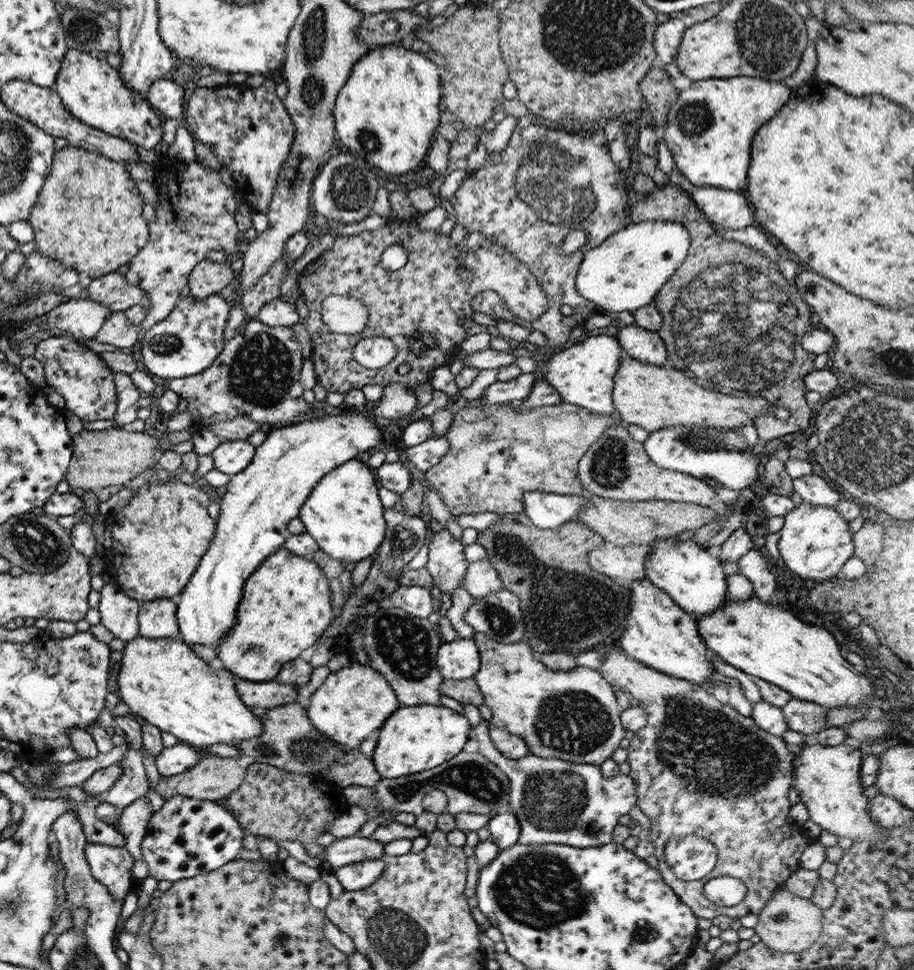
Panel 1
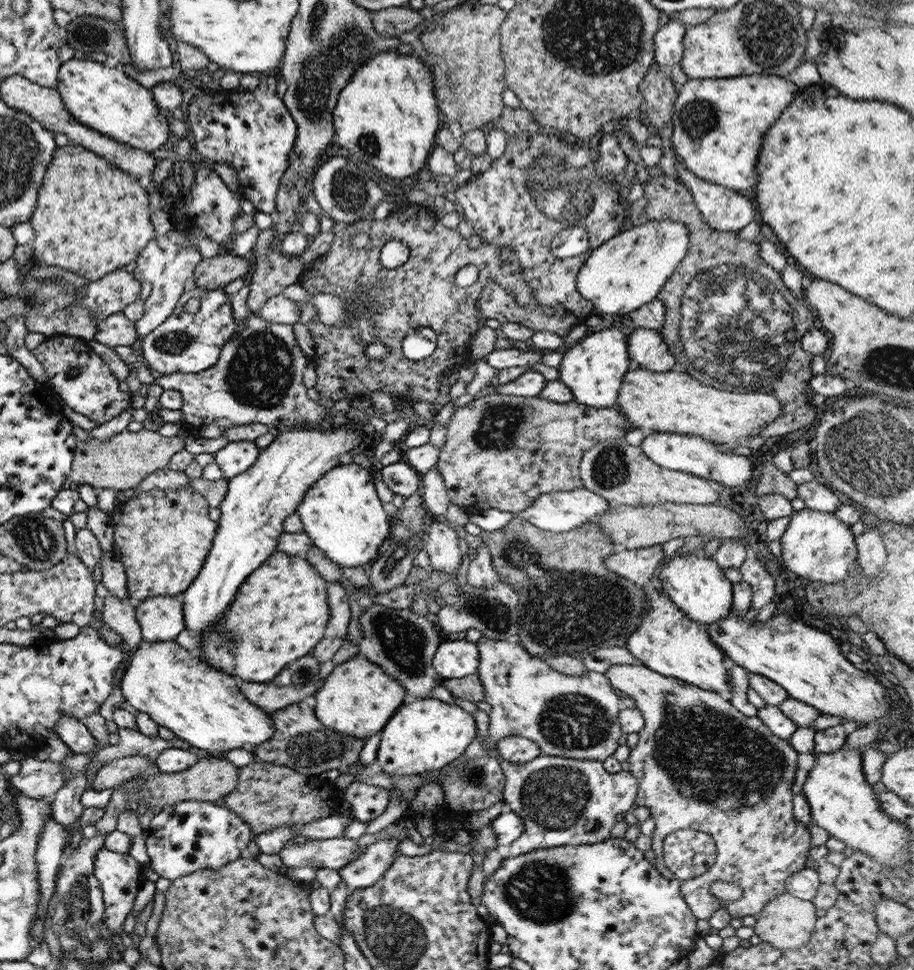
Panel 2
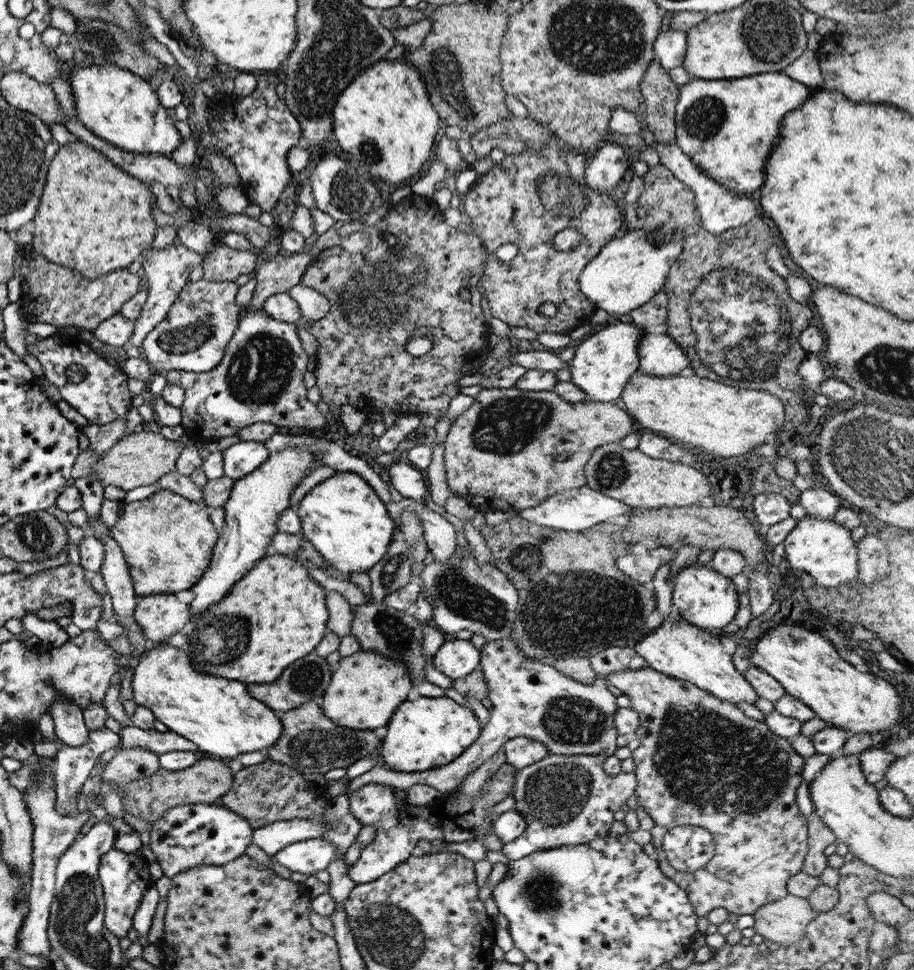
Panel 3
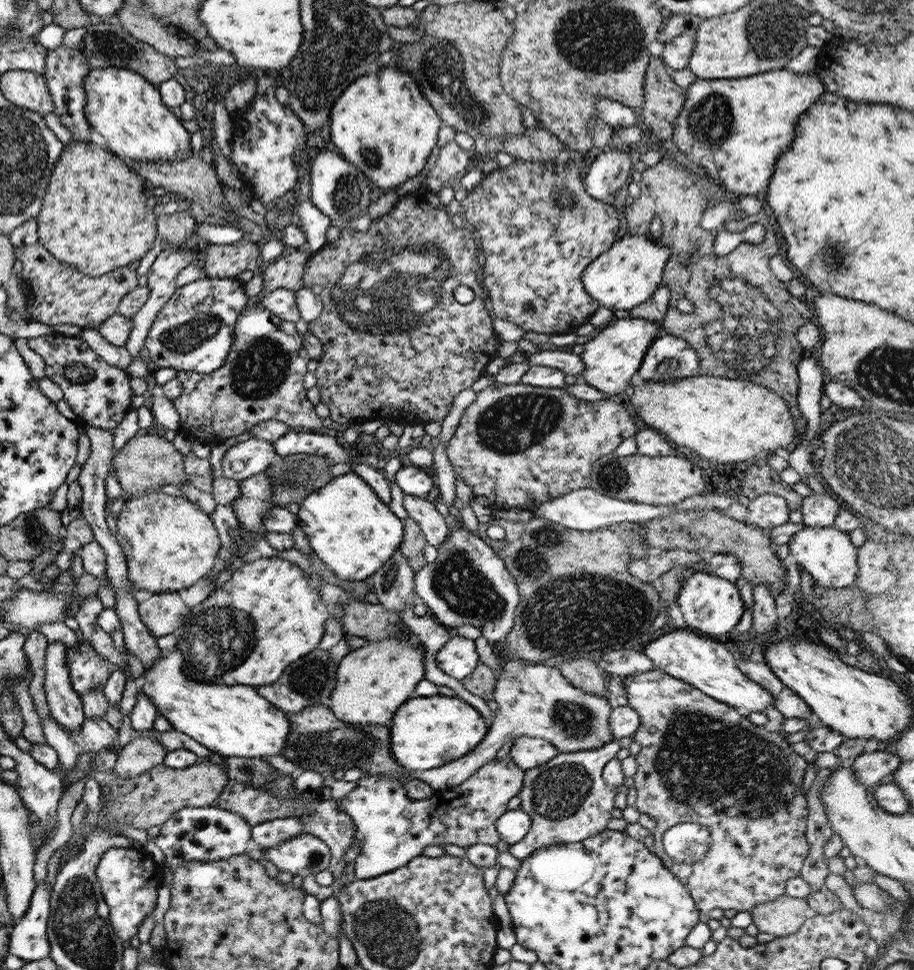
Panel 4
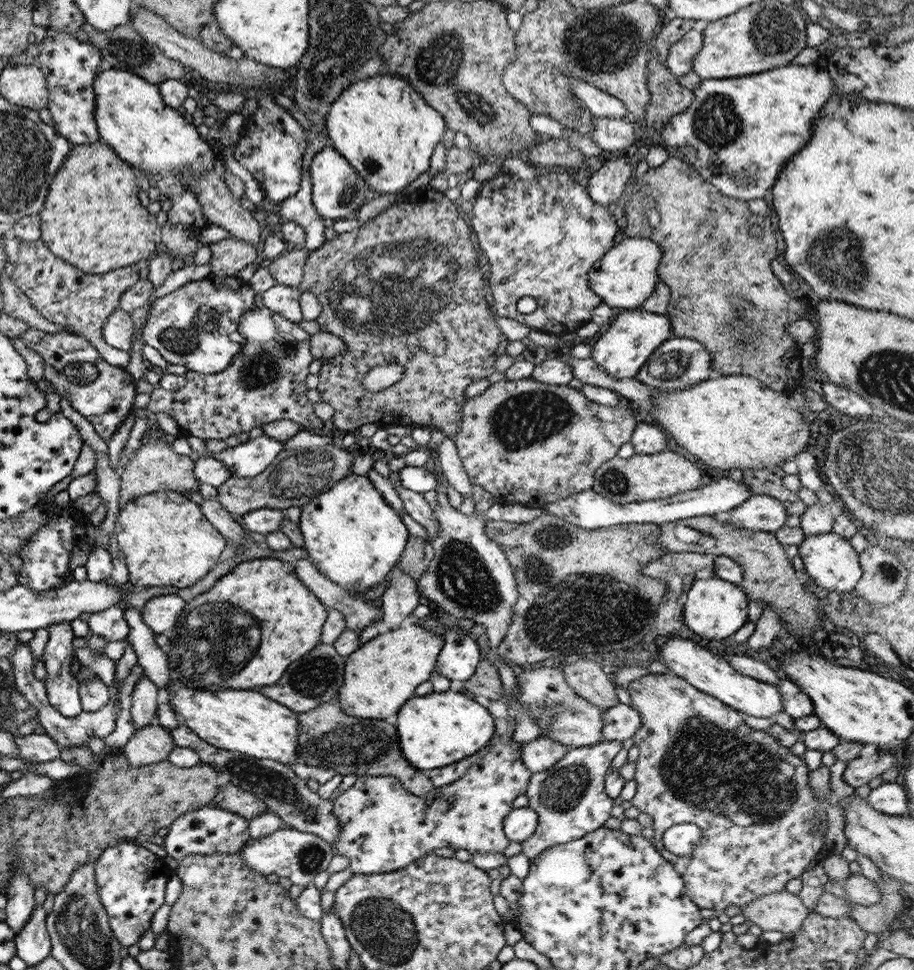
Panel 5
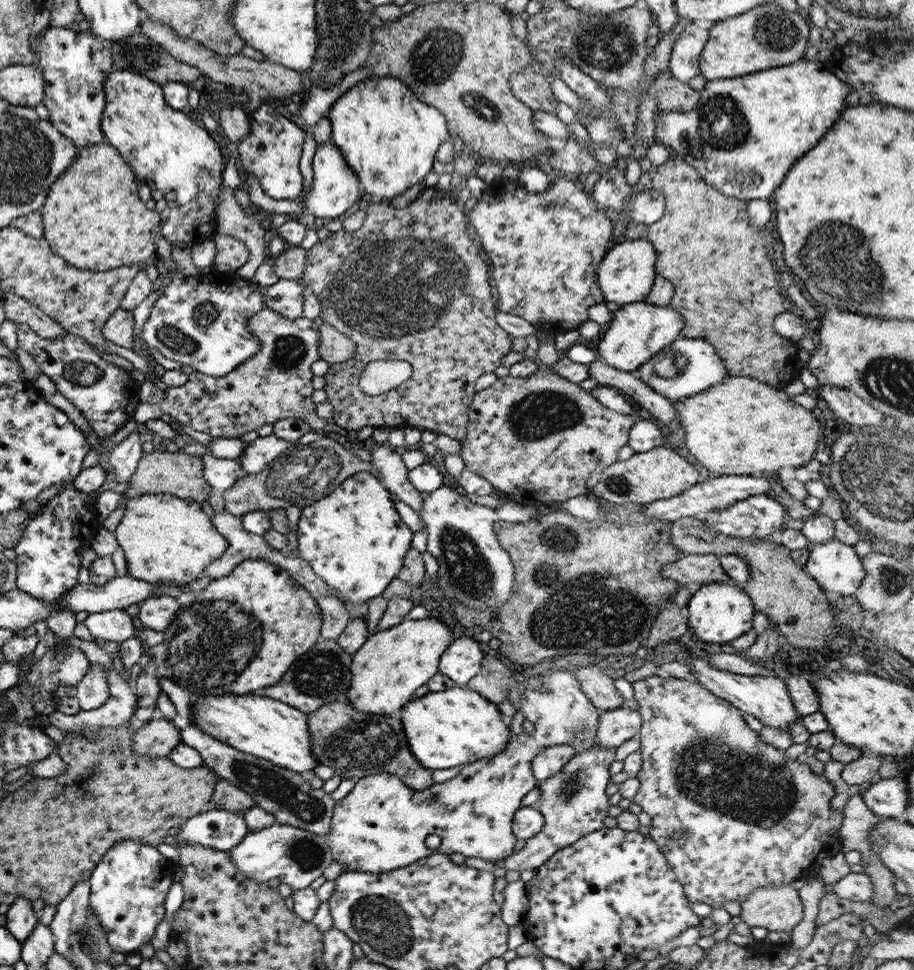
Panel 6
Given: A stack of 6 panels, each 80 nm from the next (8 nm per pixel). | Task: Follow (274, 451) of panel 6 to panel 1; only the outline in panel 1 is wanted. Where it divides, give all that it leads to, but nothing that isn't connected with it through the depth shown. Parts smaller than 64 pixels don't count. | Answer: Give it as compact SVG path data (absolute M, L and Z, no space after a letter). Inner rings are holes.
M247 440L220 442L210 453L215 470L233 476L252 461L254 448Z

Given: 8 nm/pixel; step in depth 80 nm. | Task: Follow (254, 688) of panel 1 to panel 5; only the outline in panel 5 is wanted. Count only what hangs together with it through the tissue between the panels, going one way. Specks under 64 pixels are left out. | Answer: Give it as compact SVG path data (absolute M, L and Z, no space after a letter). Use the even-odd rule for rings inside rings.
M318 644L307 656L289 664L275 684L261 687L258 691L297 713L307 712L323 703L337 704L336 694L343 682L344 657L339 656L331 644Z

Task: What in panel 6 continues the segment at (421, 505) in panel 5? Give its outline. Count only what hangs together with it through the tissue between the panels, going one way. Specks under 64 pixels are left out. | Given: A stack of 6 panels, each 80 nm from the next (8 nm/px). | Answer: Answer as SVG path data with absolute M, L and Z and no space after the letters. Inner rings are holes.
M381 444L371 452L364 454L363 457L368 458L368 461L377 468L377 472L383 480L383 486L391 495L394 495L400 502L409 505L413 511L417 513L421 511L423 499L407 480L408 470L403 464L400 450Z

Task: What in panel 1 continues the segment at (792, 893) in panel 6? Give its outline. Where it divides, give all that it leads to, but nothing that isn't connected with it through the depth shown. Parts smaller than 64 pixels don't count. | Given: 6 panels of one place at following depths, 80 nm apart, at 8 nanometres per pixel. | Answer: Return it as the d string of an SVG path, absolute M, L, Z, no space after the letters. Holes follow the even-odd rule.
M783 888L775 891L756 914L754 933L767 948L780 953L797 953L814 946L822 929L822 908L809 898L799 898Z

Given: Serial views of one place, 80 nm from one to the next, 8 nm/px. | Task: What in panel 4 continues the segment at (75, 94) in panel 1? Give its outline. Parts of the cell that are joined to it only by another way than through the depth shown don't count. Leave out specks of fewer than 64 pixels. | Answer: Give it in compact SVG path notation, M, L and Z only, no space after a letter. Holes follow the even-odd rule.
M105 65L87 72L83 78L84 117L93 135L117 158L131 162L179 162L191 158L187 124L175 117L160 99L156 86L137 74Z

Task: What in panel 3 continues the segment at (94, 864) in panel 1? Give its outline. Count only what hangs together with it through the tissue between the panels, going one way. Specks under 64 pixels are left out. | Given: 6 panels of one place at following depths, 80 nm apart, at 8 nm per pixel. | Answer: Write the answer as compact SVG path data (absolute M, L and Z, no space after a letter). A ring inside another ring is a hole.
M113 848L101 854L98 860L96 875L102 888L104 900L103 924L117 938L126 936L131 930L131 917L140 903L142 892L153 886L153 881L147 871L147 862L139 860L134 853L121 852Z

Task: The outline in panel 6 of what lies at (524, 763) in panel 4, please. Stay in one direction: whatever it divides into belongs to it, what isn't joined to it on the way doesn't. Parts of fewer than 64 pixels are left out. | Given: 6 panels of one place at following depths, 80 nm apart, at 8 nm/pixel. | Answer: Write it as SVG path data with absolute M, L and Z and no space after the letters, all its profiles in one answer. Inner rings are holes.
M566 744L545 745L530 760L531 772L536 782L541 782L564 767L566 760L575 753L574 747Z

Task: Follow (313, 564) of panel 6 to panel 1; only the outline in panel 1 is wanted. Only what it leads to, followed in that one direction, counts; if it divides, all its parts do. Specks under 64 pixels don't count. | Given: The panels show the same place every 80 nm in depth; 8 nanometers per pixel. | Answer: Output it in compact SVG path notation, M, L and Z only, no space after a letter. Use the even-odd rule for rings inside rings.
M358 459L348 460L319 479L299 508L297 519L329 558L357 563L373 554L384 538L384 508L377 488L375 474L367 464Z

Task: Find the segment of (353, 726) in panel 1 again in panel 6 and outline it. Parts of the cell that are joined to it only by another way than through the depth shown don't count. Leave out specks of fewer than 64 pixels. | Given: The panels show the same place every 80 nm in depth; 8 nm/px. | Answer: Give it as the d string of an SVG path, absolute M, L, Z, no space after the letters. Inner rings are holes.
M429 615L420 620L405 618L388 630L369 635L352 654L346 700L361 712L397 714L401 706L412 698L414 690L438 672L439 657L453 639L452 632L445 624Z

